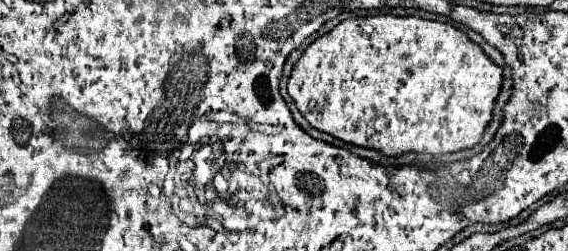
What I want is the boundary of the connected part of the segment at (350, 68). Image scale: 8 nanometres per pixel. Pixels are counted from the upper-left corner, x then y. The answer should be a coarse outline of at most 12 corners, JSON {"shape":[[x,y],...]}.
{"shape":[[348,18],[288,78],[384,156],[476,146],[504,74],[462,30]]}

